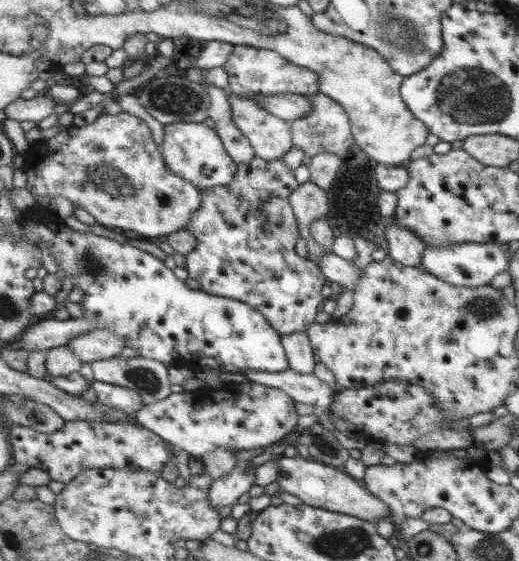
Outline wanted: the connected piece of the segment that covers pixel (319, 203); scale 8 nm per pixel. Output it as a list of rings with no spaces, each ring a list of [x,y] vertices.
[[[309,181],[299,184],[288,195],[288,203],[292,206],[292,212],[297,222],[298,237],[309,239],[310,223],[328,213],[326,190],[317,187]]]

